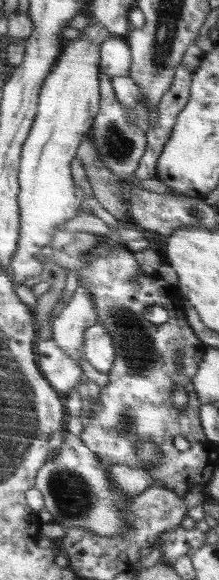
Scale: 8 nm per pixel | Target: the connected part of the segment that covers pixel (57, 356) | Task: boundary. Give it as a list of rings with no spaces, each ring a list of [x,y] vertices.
[[[53,339],[40,341],[37,350],[42,374],[58,392],[70,392],[80,382],[80,374],[83,374],[80,364],[65,356]]]

